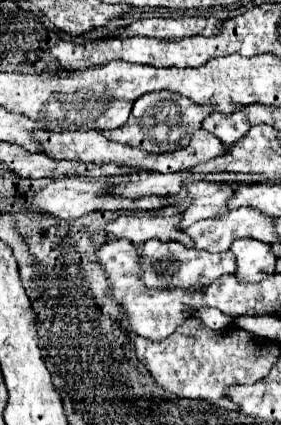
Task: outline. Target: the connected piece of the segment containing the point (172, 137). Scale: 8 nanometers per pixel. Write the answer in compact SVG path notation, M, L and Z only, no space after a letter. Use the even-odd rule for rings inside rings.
M153 92L147 96L141 96L131 110L131 116L125 126L115 128L115 130L105 130L103 134L109 140L121 142L121 144L131 144L137 148L143 148L153 154L163 154L163 152L175 152L181 150L189 144L191 136L201 128L203 120L213 114L213 106L199 106L193 100L179 96L175 92Z

